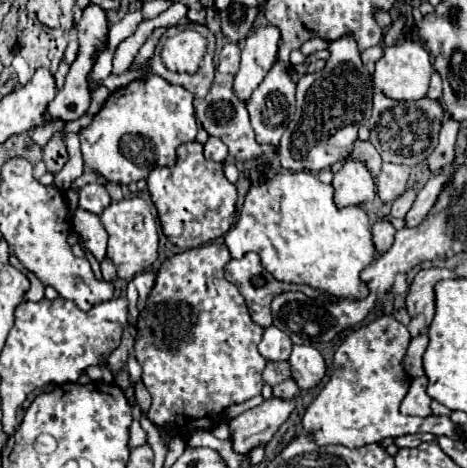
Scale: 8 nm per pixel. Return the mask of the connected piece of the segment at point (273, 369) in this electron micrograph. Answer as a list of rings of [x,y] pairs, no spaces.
[[[268,361],[262,377],[264,377],[264,381],[266,381],[270,387],[278,385],[278,383],[282,383],[284,379],[290,377],[290,363],[288,363],[288,361],[276,361],[276,363]]]

